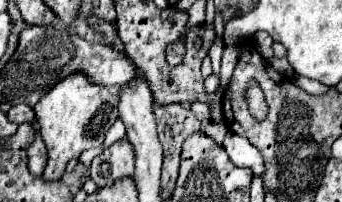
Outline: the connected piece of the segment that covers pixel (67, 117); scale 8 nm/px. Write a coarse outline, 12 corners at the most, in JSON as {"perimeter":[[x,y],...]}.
{"perimeter":[[69,76],[37,104],[43,180],[103,144],[119,86]]}

